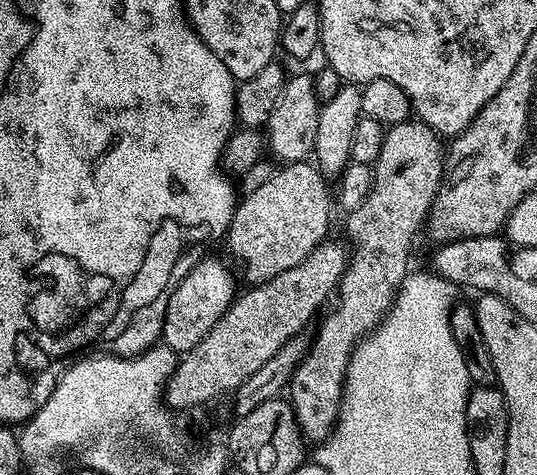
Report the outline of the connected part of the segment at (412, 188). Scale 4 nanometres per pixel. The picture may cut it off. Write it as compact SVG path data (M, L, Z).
M409 121L406 123L393 123L384 132L384 140L382 141L382 153L378 153L375 164L372 167L372 188L366 197L366 201L362 201L362 205L358 205L358 209L347 212L346 219L348 219L348 235L352 238L350 242L350 258L348 266L344 268L344 276L340 279L340 286L338 288L338 299L340 295L340 307L336 307L324 320L320 323L320 328L316 331L316 336L313 334L310 339L310 346L308 352L304 354L304 358L296 364L296 371L292 374L292 381L286 388L287 398L292 405L292 411L296 415L296 423L300 427L300 433L305 440L311 441L313 444L320 445L327 440L334 428L336 428L336 419L340 416L340 398L344 396L344 374L348 372L348 362L352 356L352 351L356 344L366 336L375 331L377 325L384 320L388 310L392 307L393 301L396 299L396 294L400 291L404 279L410 274L410 267L408 267L408 254L412 251L412 238L416 235L416 230L425 226L428 213L432 210L432 203L436 200L436 194L444 181L444 172L446 170L446 147L442 142L441 136L436 131L427 126L421 121Z

